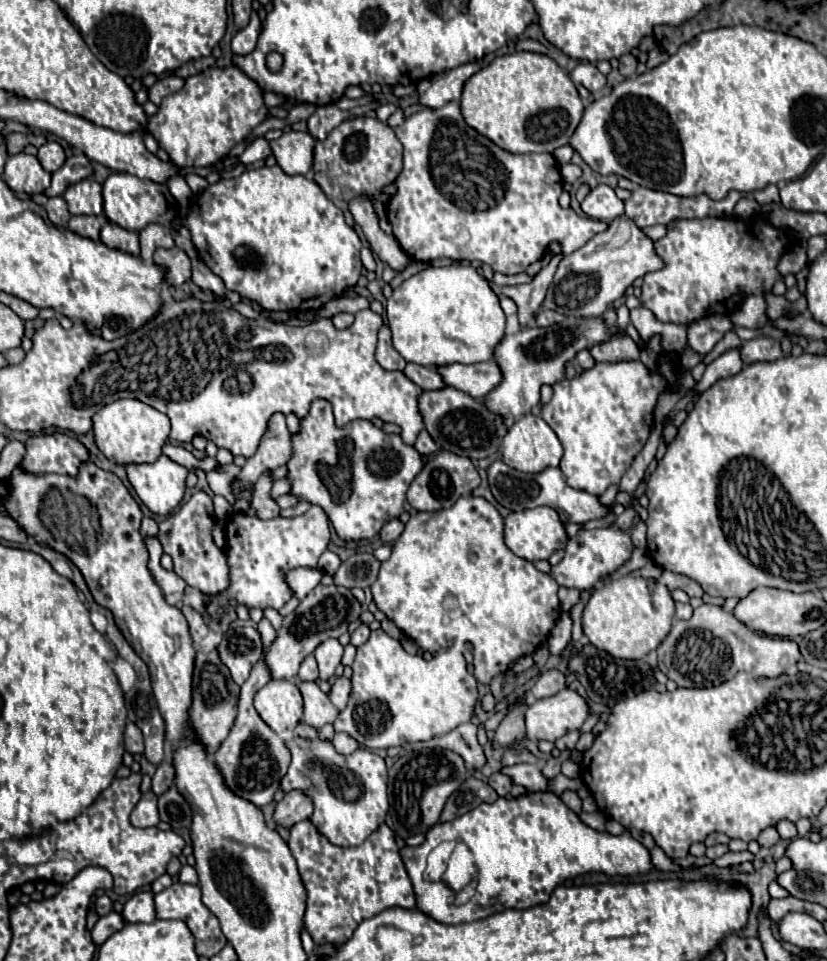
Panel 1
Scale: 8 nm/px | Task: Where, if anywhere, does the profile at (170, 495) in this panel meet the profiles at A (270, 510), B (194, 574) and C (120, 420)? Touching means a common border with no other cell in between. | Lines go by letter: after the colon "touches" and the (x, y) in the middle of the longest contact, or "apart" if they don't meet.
A: apart
B: touches (174, 510)
C: touches (145, 462)

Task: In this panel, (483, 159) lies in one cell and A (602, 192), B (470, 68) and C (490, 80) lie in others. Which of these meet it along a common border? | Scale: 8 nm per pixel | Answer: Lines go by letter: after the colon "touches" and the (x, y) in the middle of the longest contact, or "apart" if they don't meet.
A: touches (596, 218)
B: touches (443, 105)
C: touches (492, 140)

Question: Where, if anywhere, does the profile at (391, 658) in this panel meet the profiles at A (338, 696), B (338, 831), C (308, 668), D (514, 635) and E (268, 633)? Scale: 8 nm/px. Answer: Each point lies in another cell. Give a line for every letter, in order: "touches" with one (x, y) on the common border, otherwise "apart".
A: touches (349, 696)
B: touches (370, 749)
C: apart
D: touches (441, 650)
E: apart

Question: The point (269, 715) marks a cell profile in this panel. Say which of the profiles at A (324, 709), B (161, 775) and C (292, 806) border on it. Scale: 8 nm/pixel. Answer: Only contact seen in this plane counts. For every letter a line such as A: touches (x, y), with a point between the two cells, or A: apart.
A: touches (301, 696)
B: apart
C: apart

